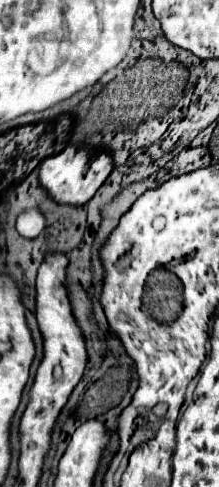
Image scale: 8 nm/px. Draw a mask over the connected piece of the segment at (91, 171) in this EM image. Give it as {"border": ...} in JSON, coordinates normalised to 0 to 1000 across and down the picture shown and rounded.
{"border":[[[306,298],[279,314],[215,322],[178,347],[178,372],[196,384],[251,405],[251,413],[288,413],[306,421],[388,421],[443,388],[479,376],[498,355],[516,351],[516,322],[498,310],[406,310],[388,302]]]}

